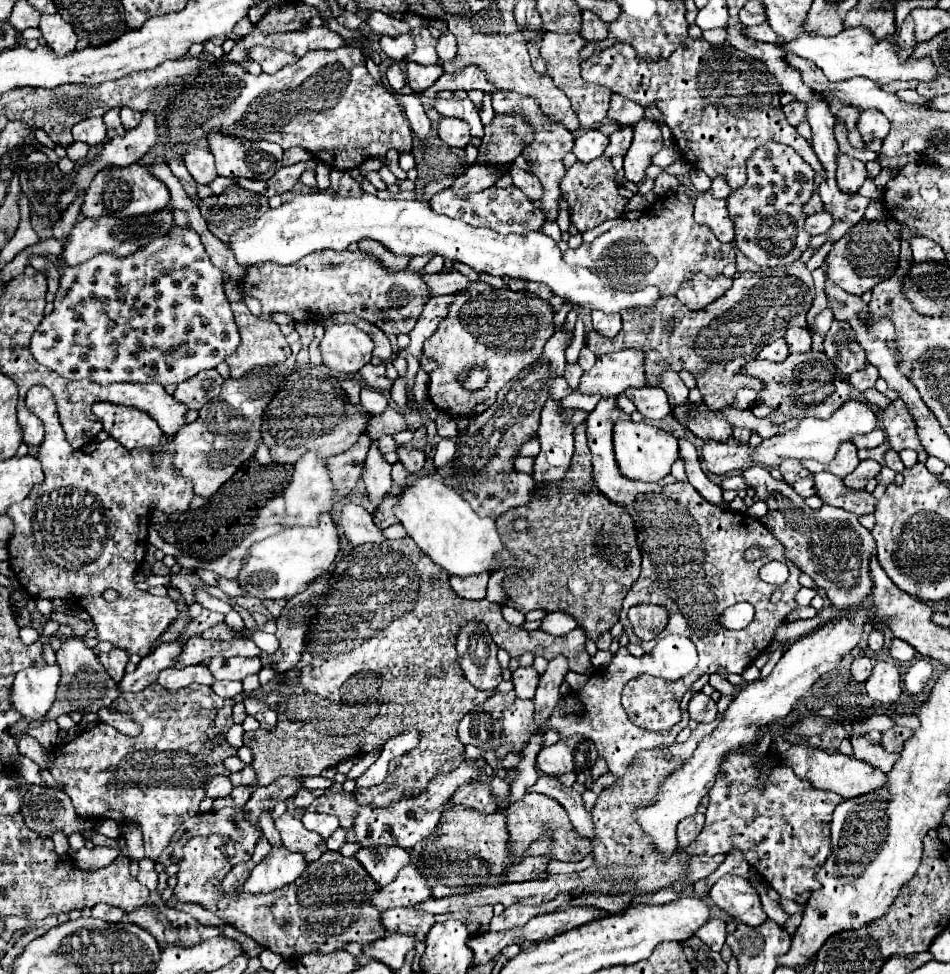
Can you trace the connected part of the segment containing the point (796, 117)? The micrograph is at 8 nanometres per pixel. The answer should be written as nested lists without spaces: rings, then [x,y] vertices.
[[[790,102],[790,104],[782,106],[782,110],[784,110],[784,116],[786,116],[786,120],[788,120],[792,126],[796,126],[796,124],[804,122],[806,106],[802,106],[800,102]]]

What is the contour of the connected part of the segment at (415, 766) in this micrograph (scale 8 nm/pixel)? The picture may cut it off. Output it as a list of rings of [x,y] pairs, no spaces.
[[[410,536],[402,540],[384,540],[382,544],[360,544],[352,550],[350,556],[346,556],[346,570],[342,572],[338,584],[326,592],[318,604],[318,614],[314,620],[310,620],[296,680],[292,684],[270,680],[270,684],[264,684],[256,690],[264,694],[264,700],[268,700],[270,706],[276,704],[278,722],[276,728],[268,732],[268,738],[246,740],[254,756],[254,788],[268,786],[280,776],[318,776],[324,768],[336,766],[354,754],[366,754],[376,746],[382,746],[388,738],[402,732],[410,724],[420,730],[420,744],[406,756],[392,760],[392,768],[388,772],[390,776],[380,784],[382,790],[372,794],[372,804],[390,806],[406,794],[418,796],[426,790],[430,778],[456,770],[464,760],[464,744],[458,740],[458,724],[476,704],[484,702],[492,694],[466,682],[456,658],[456,634],[458,628],[468,620],[476,618],[478,622],[486,622],[494,642],[502,646],[512,658],[532,652],[534,656],[552,660],[554,656],[564,654],[572,662],[572,672],[592,672],[592,662],[584,648],[586,634],[582,628],[576,628],[566,636],[552,636],[542,630],[530,632],[520,626],[510,626],[500,614],[500,604],[492,604],[486,598],[462,600],[460,596],[454,596],[448,580],[448,572],[436,566]]]

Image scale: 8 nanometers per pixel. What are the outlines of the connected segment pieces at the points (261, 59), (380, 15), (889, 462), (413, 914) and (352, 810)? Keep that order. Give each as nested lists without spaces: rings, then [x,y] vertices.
[[[256,46],[250,50],[250,58],[256,60],[262,70],[266,74],[274,74],[278,72],[280,68],[288,66],[288,64],[294,64],[298,60],[298,56],[290,54],[290,52],[284,52],[284,50],[276,50],[276,48],[262,48],[262,46]]]
[[[378,10],[370,12],[366,24],[370,26],[372,32],[376,32],[376,34],[380,34],[380,36],[382,36],[382,34],[400,36],[400,34],[404,34],[404,32],[410,30],[410,26],[408,26],[406,22],[396,20],[396,18],[392,18],[390,14],[384,14],[384,12],[378,12]]]
[[[890,448],[886,454],[884,454],[884,464],[888,466],[888,468],[892,468],[892,470],[896,470],[896,472],[902,472],[904,470],[904,464],[902,464],[902,460],[900,460],[900,456]]]
[[[392,908],[382,912],[382,924],[390,932],[426,936],[434,926],[434,916],[418,908]]]
[[[326,790],[326,794],[322,794],[318,800],[314,800],[308,808],[308,812],[330,812],[334,816],[340,818],[340,826],[344,830],[350,830],[354,826],[354,816],[358,814],[358,804],[354,800],[352,794],[332,794],[330,790]]]

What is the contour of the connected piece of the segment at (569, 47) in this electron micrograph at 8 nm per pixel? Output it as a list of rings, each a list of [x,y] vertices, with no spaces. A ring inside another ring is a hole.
[[[546,32],[542,38],[542,54],[546,58],[548,64],[548,74],[552,76],[554,84],[570,98],[572,108],[580,120],[582,128],[592,128],[596,124],[600,124],[606,118],[608,112],[608,102],[610,102],[610,90],[596,86],[596,84],[584,84],[584,80],[580,78],[580,60],[578,60],[578,50],[586,44],[586,40],[580,34],[564,34],[558,36],[554,32]]]

